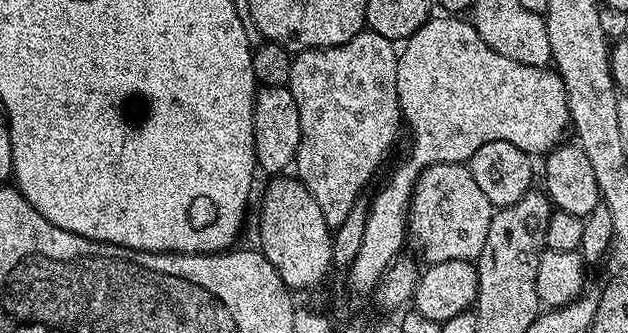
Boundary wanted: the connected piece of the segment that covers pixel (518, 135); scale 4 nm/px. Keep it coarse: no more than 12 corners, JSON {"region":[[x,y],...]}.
{"region":[[460,16],[399,51],[412,147],[371,195],[346,278],[375,291],[428,166],[494,140],[529,156],[572,121],[552,68],[502,56]]}

